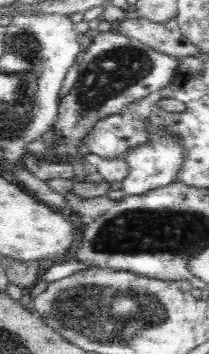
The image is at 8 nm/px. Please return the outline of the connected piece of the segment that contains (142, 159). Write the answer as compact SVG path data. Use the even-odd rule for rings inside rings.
M144 122L148 140L144 144L126 150L126 165L128 175L122 180L122 189L126 196L148 193L149 191L169 186L172 182L178 182L178 171L186 160L185 148L181 140L173 130L151 126Z

